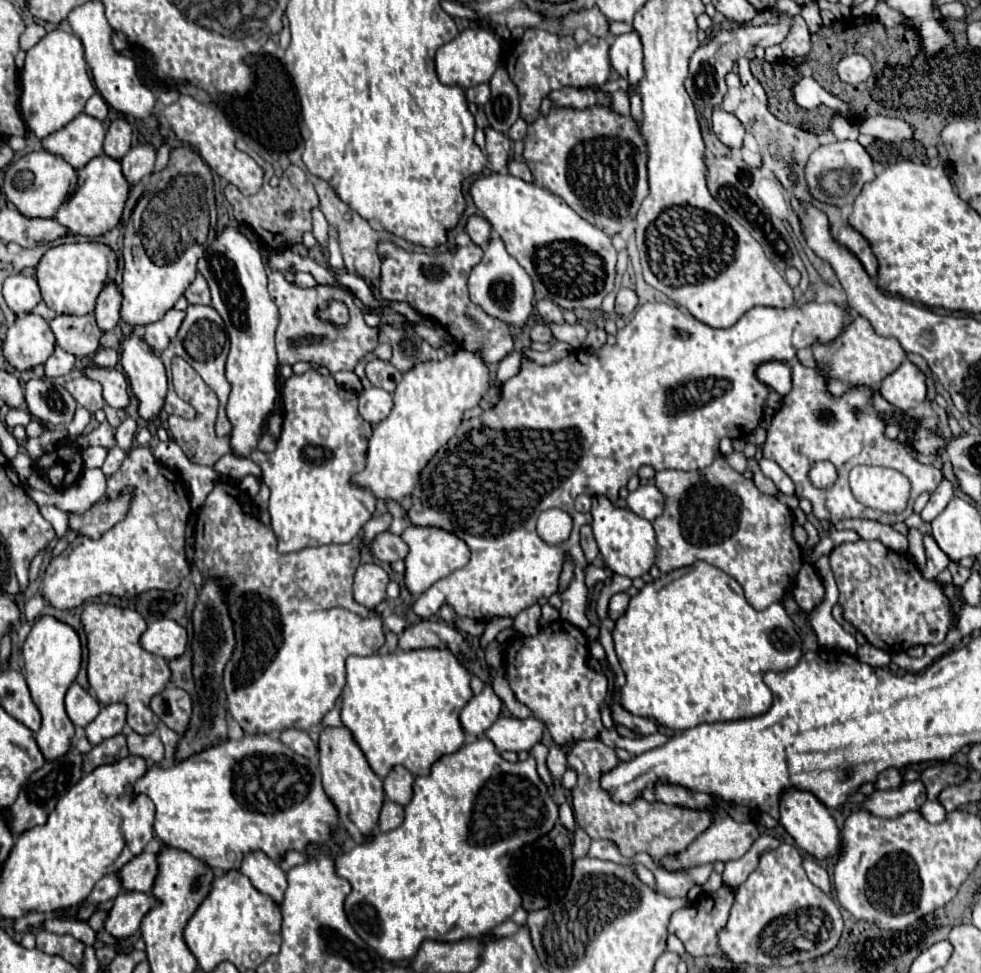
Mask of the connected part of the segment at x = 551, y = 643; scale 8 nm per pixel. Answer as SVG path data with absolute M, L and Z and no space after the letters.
M555 620L553 624L567 624L567 626L545 626L539 630L539 634L535 638L515 638L509 640L509 648L505 654L507 660L507 678L509 684L517 696L517 700L521 704L525 704L535 718L539 718L541 722L545 722L547 730L551 732L551 737L557 745L566 745L569 742L576 742L577 740L597 738L601 734L601 740L611 746L611 748L625 748L629 754L643 754L645 750L653 750L661 744L665 744L669 740L669 736L665 734L651 734L651 736L643 736L637 740L631 738L621 738L615 730L607 730L601 724L601 702L605 702L607 694L609 694L609 680L605 674L601 672L593 672L585 666L585 660L589 656L589 646L587 646L587 638L585 634L575 628L573 624L565 622L565 620Z

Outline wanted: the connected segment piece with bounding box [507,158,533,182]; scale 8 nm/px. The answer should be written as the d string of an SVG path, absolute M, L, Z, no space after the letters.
M509 158L509 162L507 162L507 170L509 170L513 176L517 176L517 178L523 178L525 182L533 182L533 176L531 176L531 172L529 172L527 164L523 164L523 162L517 162L515 158Z

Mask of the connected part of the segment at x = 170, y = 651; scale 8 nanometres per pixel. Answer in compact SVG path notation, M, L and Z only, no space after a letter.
M169 618L157 620L141 636L141 646L165 660L179 658L187 650L187 630Z

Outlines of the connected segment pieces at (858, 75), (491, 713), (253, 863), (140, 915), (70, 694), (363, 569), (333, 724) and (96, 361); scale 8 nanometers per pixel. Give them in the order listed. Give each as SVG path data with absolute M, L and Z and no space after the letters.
M845 56L837 66L839 78L847 84L861 84L871 74L871 62L865 56Z
M485 686L481 694L473 696L467 702L467 706L461 710L459 720L467 734L481 736L485 734L485 730L489 730L489 726L493 726L499 712L501 712L501 700L497 698L491 686Z
M251 852L245 856L239 870L251 880L251 884L261 894L271 896L275 904L281 904L287 880L285 880L285 872L279 868L275 860L271 860L263 852Z
M123 890L111 910L109 910L109 918L105 922L105 930L123 940L123 938L129 938L133 936L137 930L139 930L139 924L141 920L145 918L145 914L155 908L159 904L159 900L149 894L149 892L129 892L129 890Z
M77 682L71 684L65 696L65 708L75 726L87 726L101 710L97 698L93 698L85 688L81 688Z
M365 562L357 568L355 580L353 580L353 596L355 602L375 608L385 600L385 588L389 584L387 572L375 564L375 562Z
M339 700L337 706L323 718L321 728L339 728L339 726L341 726L341 720L339 720L339 708L341 708L341 700Z
M99 350L97 354L91 356L91 366L97 368L115 368L119 360L119 354L115 350Z

